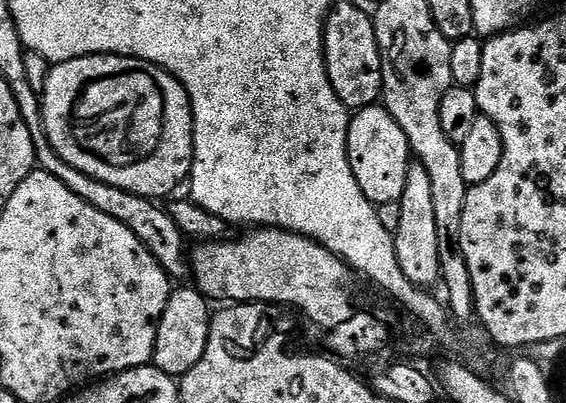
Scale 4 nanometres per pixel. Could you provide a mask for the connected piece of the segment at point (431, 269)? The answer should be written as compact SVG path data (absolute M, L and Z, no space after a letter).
M409 162L406 173L406 189L402 189L399 203L402 205L402 221L394 233L394 238L398 261L402 265L402 273L406 273L406 277L410 277L410 281L417 287L431 288L433 286L431 283L439 284L441 282L440 262L438 261L438 228L434 222L434 196L430 186L430 177L421 163Z

